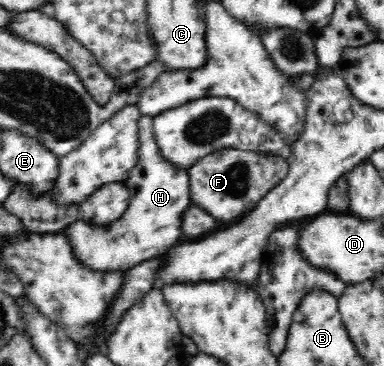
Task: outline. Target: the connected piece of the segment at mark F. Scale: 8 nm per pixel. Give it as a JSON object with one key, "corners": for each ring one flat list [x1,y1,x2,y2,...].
{"corners":[[222,149,201,157,190,169,188,189,192,189,191,203,209,213,225,226,250,213,258,202,275,189,289,173,285,156,253,153,248,150]]}

